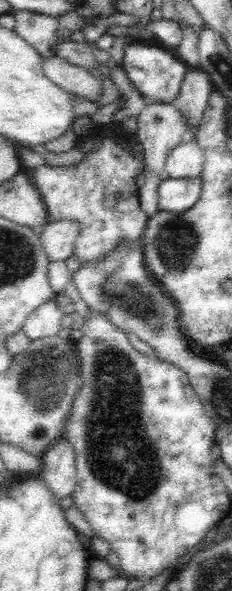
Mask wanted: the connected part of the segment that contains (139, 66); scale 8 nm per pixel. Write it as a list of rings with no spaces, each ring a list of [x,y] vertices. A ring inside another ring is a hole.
[[[128,39],[125,51],[122,68],[147,102],[175,103],[188,69],[187,65],[172,53],[168,53],[165,47],[147,45],[146,41],[140,39]]]

